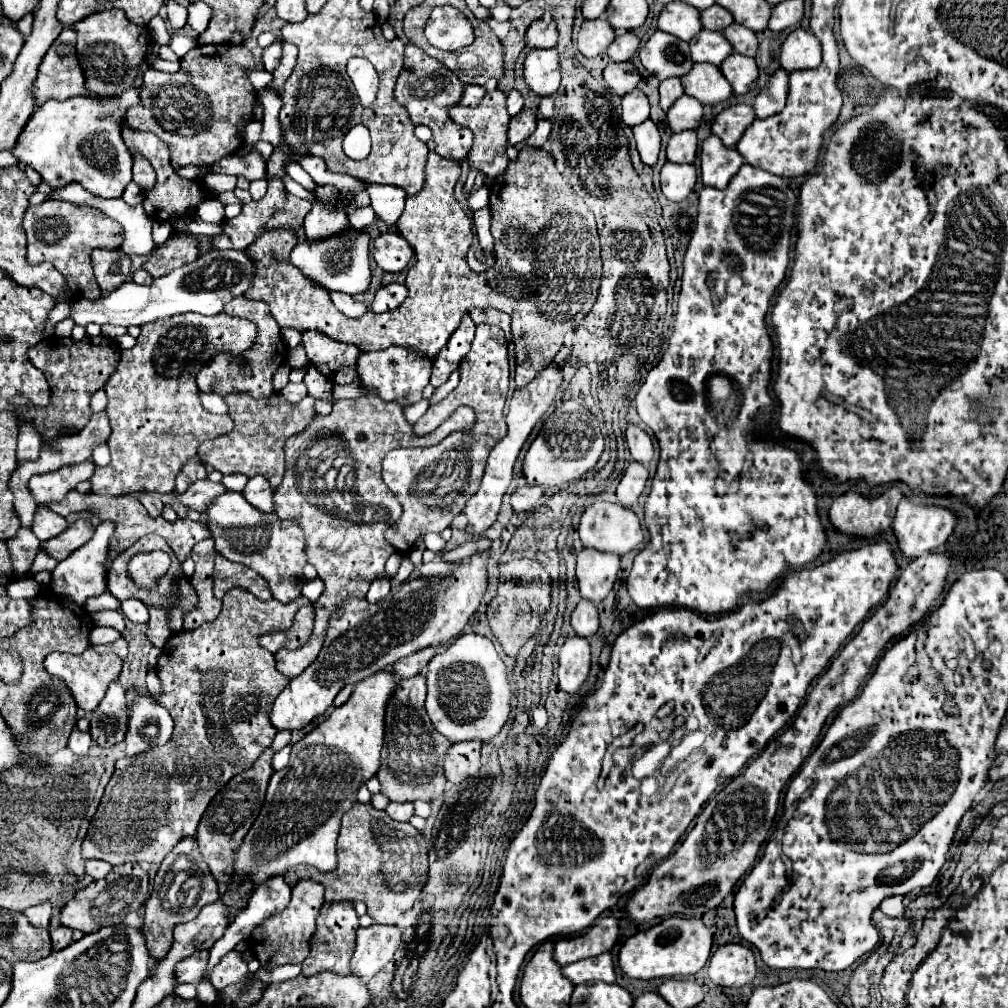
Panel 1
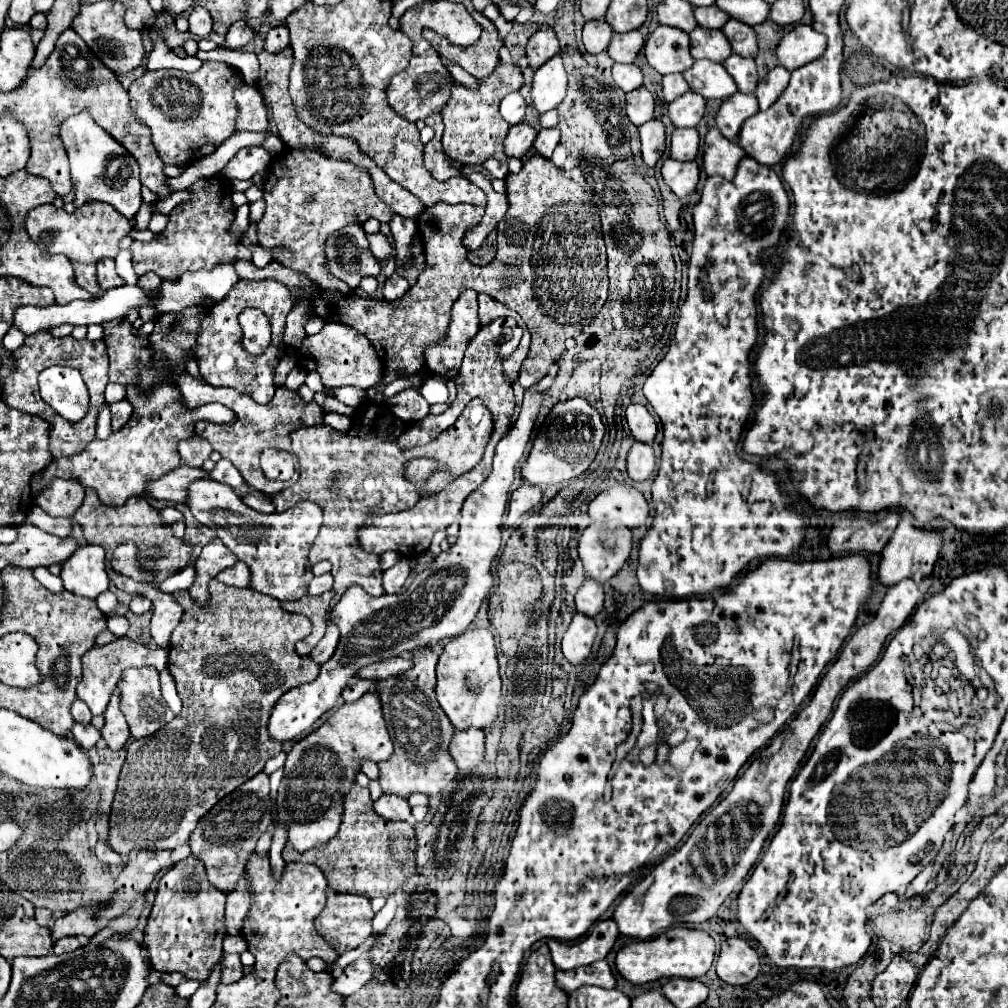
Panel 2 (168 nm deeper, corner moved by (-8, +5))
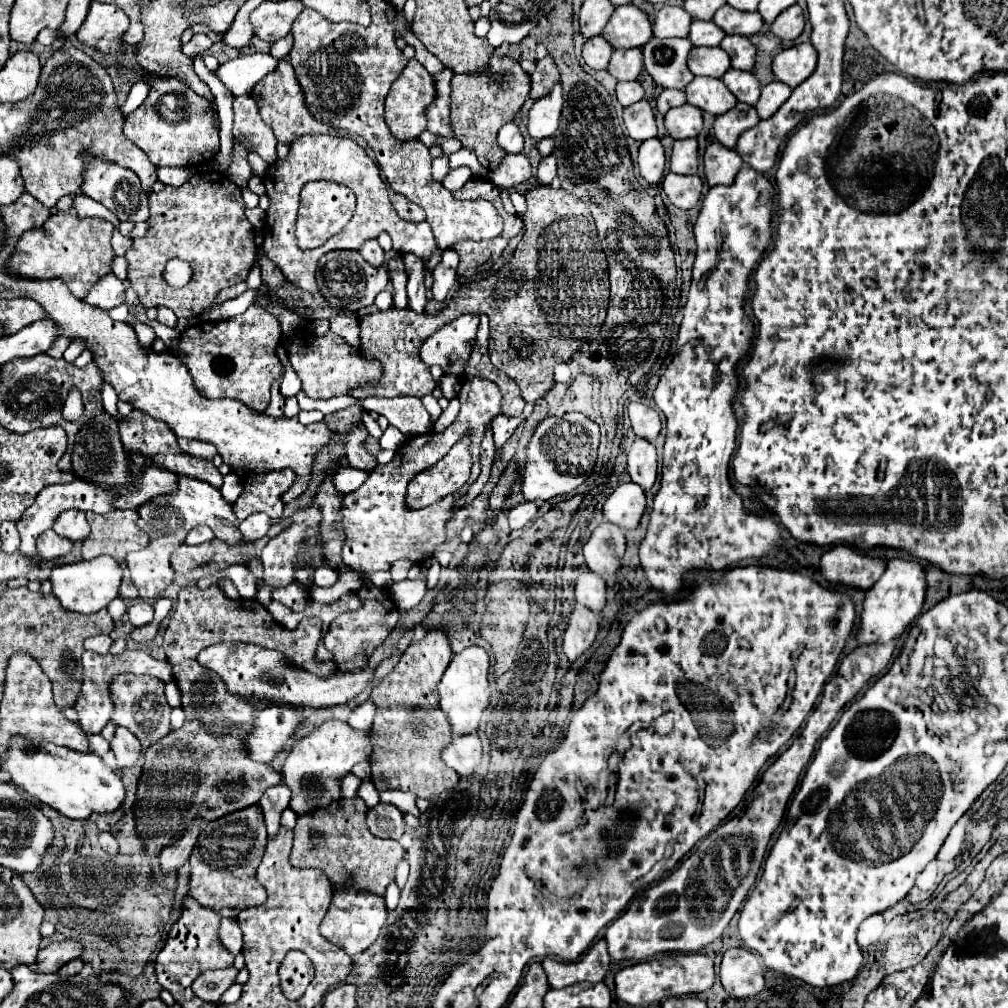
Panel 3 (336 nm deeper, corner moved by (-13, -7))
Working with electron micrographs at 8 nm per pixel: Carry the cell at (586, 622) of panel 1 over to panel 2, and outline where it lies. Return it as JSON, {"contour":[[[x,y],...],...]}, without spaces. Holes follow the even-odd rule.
{"contour":[[[586,580],[576,592],[576,610],[588,618],[596,618],[604,606],[604,590],[594,580]]]}

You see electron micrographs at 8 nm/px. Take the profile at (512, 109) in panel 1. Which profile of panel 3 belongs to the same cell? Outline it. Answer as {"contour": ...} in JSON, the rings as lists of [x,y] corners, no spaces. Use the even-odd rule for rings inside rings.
{"contour":[[[509,122],[501,128],[501,132],[497,134],[497,144],[501,150],[505,150],[507,154],[519,154],[523,152],[523,136],[517,128],[515,122]]]}

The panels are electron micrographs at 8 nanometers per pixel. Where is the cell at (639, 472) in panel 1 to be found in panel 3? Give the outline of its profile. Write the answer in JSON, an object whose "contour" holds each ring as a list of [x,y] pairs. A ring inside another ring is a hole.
{"contour":[[[637,438],[627,454],[627,472],[633,482],[649,490],[657,480],[657,454],[649,440]]]}

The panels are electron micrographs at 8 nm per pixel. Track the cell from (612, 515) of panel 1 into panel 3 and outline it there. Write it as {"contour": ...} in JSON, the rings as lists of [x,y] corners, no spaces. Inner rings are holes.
{"contour":[[[627,482],[619,484],[615,492],[607,498],[603,506],[603,520],[617,524],[623,530],[633,530],[639,526],[645,512],[645,492],[639,484]]]}

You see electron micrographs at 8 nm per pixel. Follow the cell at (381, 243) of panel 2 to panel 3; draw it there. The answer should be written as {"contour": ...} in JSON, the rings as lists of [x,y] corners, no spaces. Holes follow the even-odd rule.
{"contour":[[[373,238],[373,240],[367,240],[361,248],[359,248],[359,254],[369,262],[369,264],[373,264],[373,266],[383,266],[383,262],[385,262],[385,254],[383,254],[383,250],[381,250],[381,246],[379,246],[379,242]]]}

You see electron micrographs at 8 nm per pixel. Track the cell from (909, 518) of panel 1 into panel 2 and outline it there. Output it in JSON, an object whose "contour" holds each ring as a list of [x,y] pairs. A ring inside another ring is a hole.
{"contour":[[[898,524],[894,530],[890,542],[882,550],[882,560],[878,568],[878,578],[886,586],[894,586],[900,578],[914,578],[920,580],[922,576],[930,574],[934,568],[934,562],[938,560],[940,548],[942,548],[942,532],[936,528],[916,528],[912,524]]]}

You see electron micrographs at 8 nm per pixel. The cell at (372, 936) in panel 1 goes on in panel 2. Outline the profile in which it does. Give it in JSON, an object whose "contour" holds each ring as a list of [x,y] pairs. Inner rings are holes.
{"contour":[[[358,958],[356,962],[348,964],[340,976],[334,980],[334,992],[340,992],[342,996],[350,996],[358,992],[364,984],[368,984],[374,976],[374,964],[370,958]]]}

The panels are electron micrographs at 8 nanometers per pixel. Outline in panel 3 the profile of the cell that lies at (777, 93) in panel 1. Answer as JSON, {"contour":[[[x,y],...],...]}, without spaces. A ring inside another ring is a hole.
{"contour":[[[771,82],[767,86],[763,86],[761,90],[761,98],[755,104],[755,110],[759,114],[759,118],[771,118],[783,104],[785,100],[791,96],[791,88],[787,84],[781,82]]]}

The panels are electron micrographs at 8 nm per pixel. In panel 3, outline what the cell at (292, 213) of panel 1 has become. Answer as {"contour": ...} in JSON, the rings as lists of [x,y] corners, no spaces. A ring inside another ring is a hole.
{"contour":[[[303,134],[295,138],[289,146],[289,154],[285,160],[273,162],[265,174],[263,182],[267,186],[267,196],[271,198],[271,206],[267,210],[267,220],[263,228],[263,250],[267,256],[285,272],[285,278],[293,282],[297,288],[317,294],[315,268],[323,254],[331,250],[357,250],[369,238],[377,238],[381,232],[387,232],[393,240],[393,250],[397,254],[411,252],[419,258],[433,258],[437,246],[433,232],[427,222],[411,224],[397,216],[395,208],[387,198],[387,188],[379,178],[379,168],[365,154],[365,150],[347,136],[329,136],[329,134]],[[311,180],[337,180],[339,184],[349,186],[357,196],[357,210],[349,224],[333,238],[329,238],[321,248],[301,252],[295,242],[295,216],[299,210],[299,192],[303,184]]]}

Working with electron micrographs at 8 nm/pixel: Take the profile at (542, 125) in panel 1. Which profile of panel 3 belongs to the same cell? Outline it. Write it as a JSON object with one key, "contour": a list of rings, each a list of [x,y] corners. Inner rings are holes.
{"contour":[[[553,154],[545,156],[539,162],[539,168],[537,168],[537,182],[541,186],[549,186],[551,180],[555,178],[555,174],[557,174],[557,160],[555,160],[555,156]]]}

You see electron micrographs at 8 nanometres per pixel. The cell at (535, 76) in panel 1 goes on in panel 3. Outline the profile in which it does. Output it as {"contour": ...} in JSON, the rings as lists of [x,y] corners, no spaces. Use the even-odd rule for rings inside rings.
{"contour":[[[555,84],[553,92],[541,100],[535,100],[535,104],[529,110],[527,130],[535,142],[555,134],[561,110],[563,110],[563,90],[559,84]]]}

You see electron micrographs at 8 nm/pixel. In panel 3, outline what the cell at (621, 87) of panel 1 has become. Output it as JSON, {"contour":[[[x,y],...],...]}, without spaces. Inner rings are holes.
{"contour":[[[617,82],[617,90],[615,90],[615,96],[617,100],[621,102],[621,106],[631,106],[635,104],[637,100],[643,98],[643,88],[639,82]]]}

